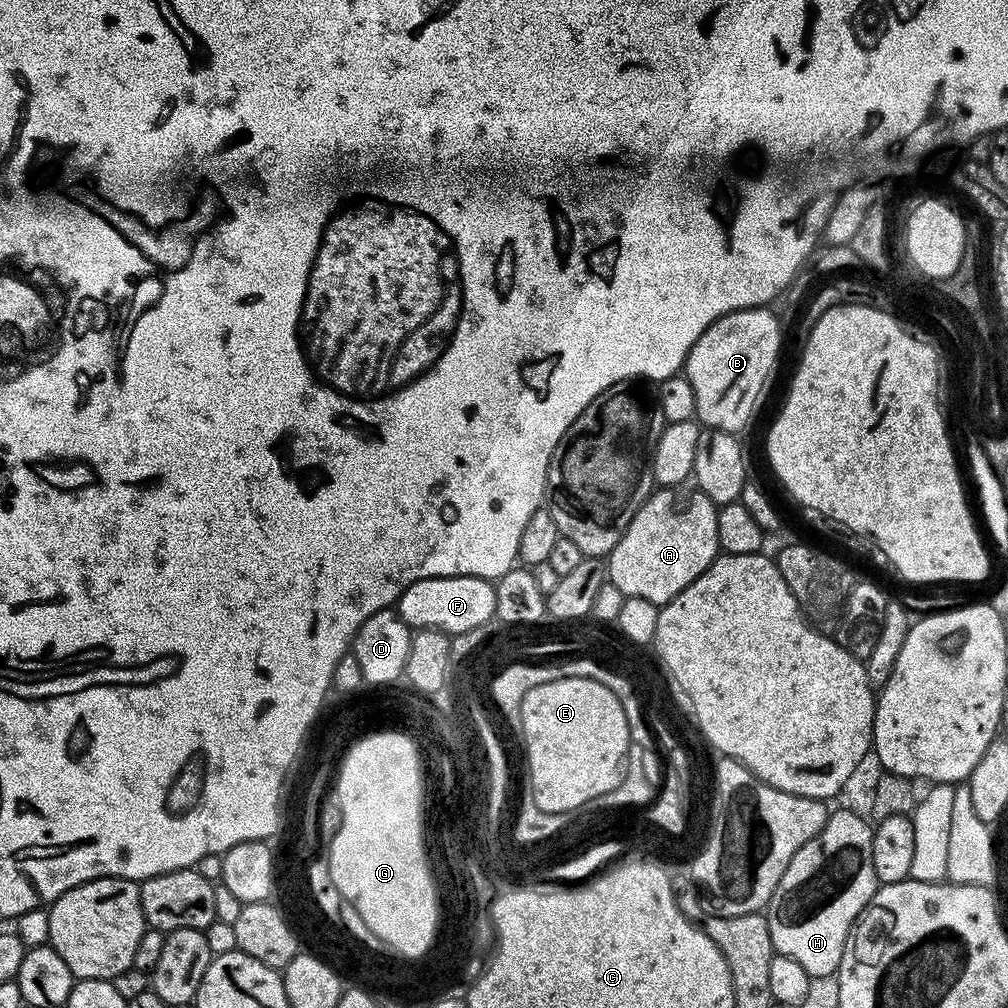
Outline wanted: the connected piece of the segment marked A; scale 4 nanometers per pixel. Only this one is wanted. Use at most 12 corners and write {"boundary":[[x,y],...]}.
{"boundary":[[653,491],[606,557],[624,596],[669,604],[716,560],[717,505]]}

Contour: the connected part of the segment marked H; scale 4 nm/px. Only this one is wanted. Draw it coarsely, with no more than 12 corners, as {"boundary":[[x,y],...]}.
{"boundary":[[833,811],[782,874],[773,949],[840,971],[876,893],[873,825]]}

